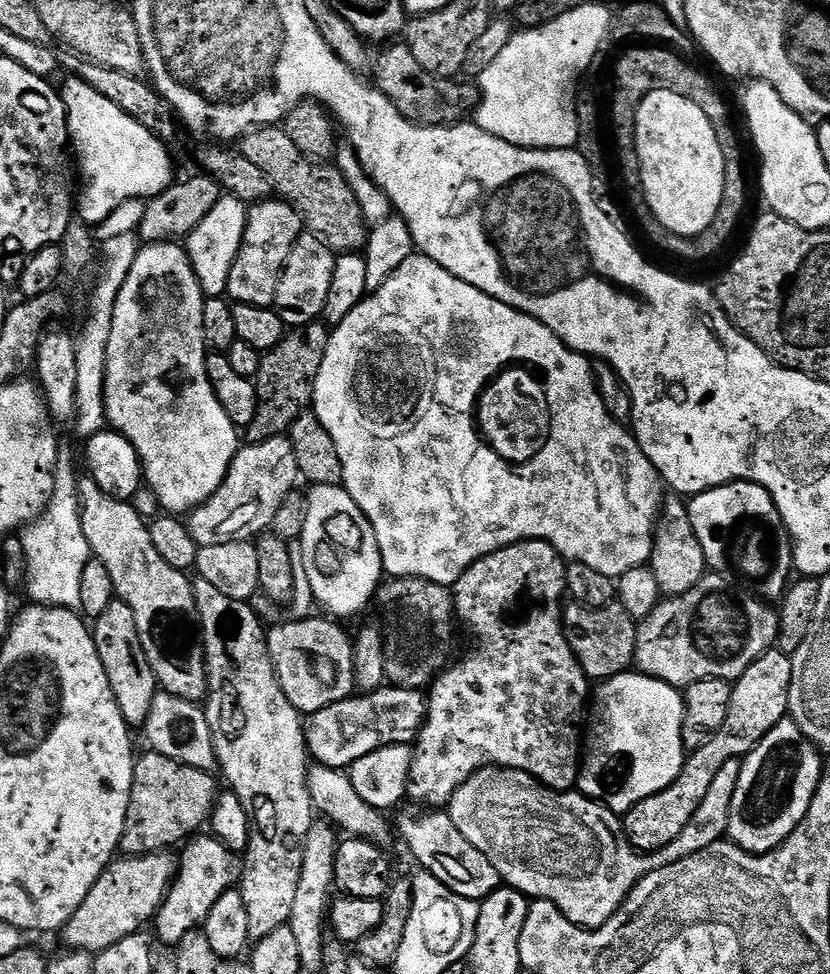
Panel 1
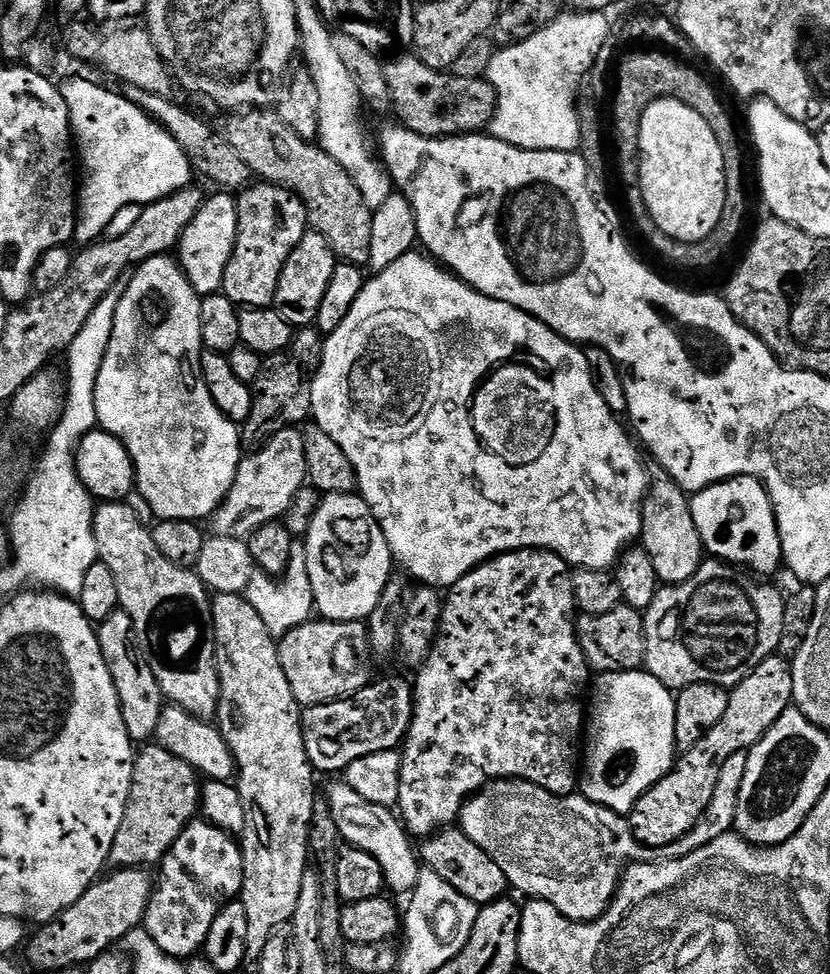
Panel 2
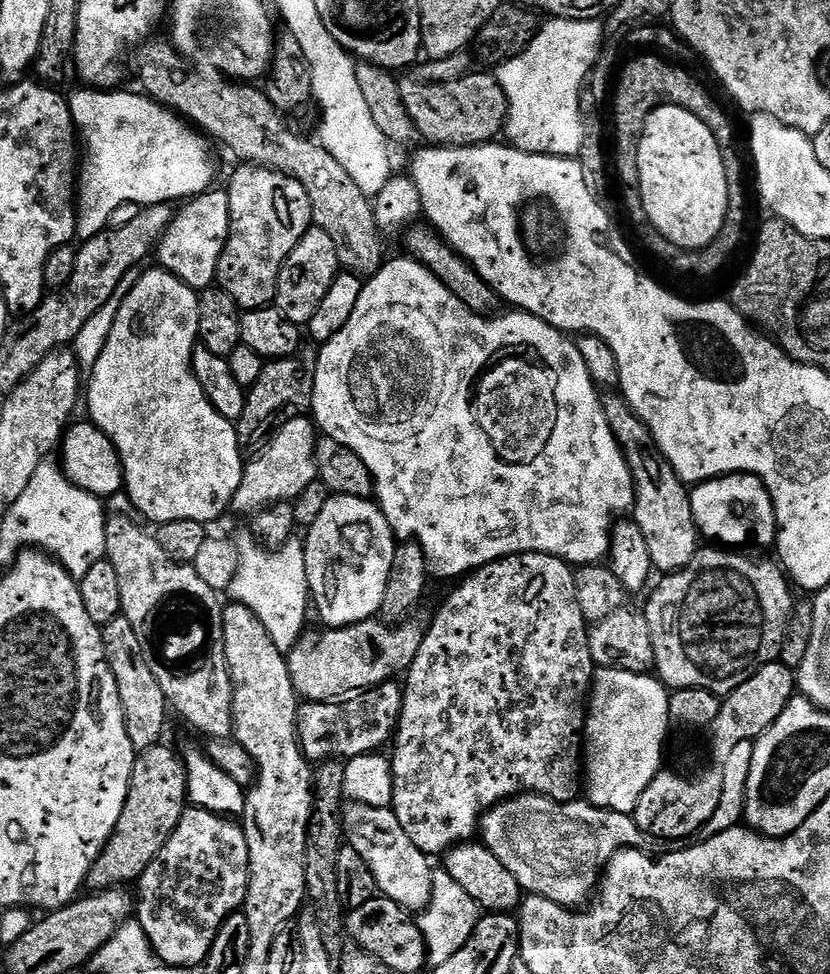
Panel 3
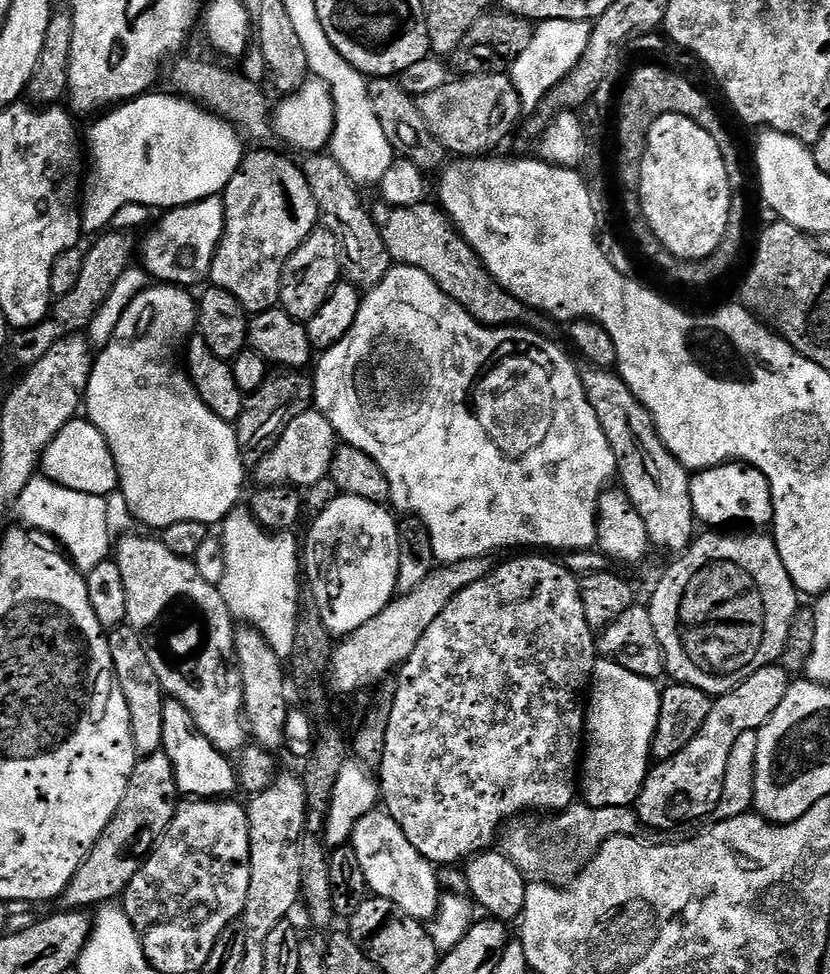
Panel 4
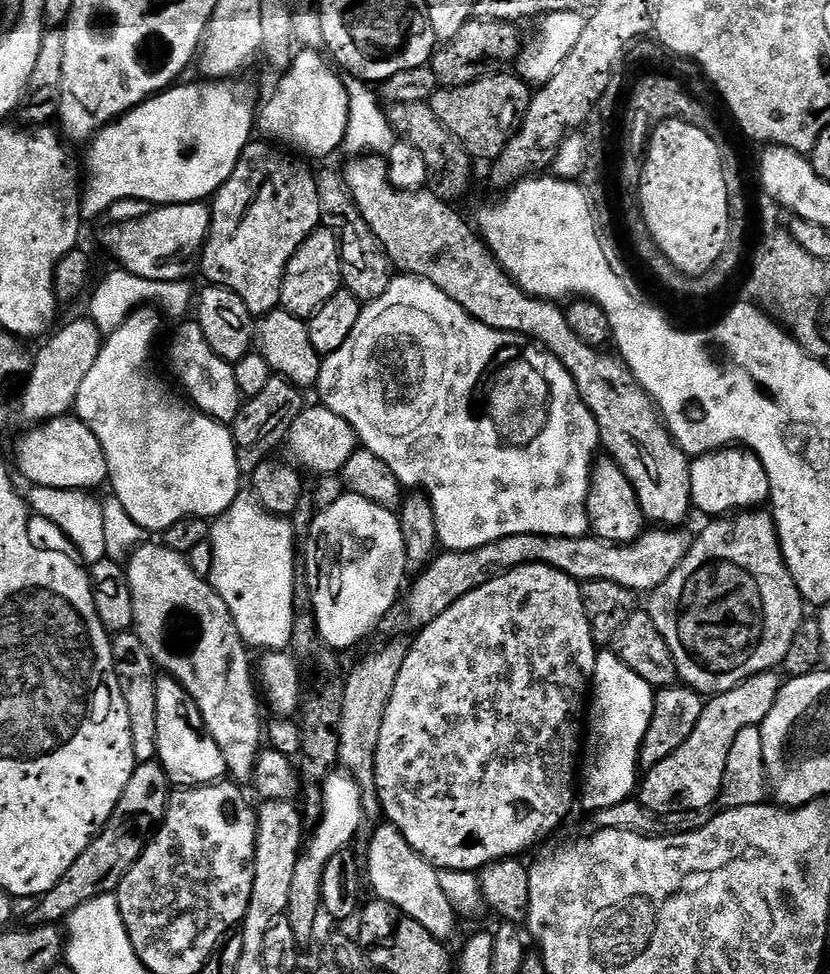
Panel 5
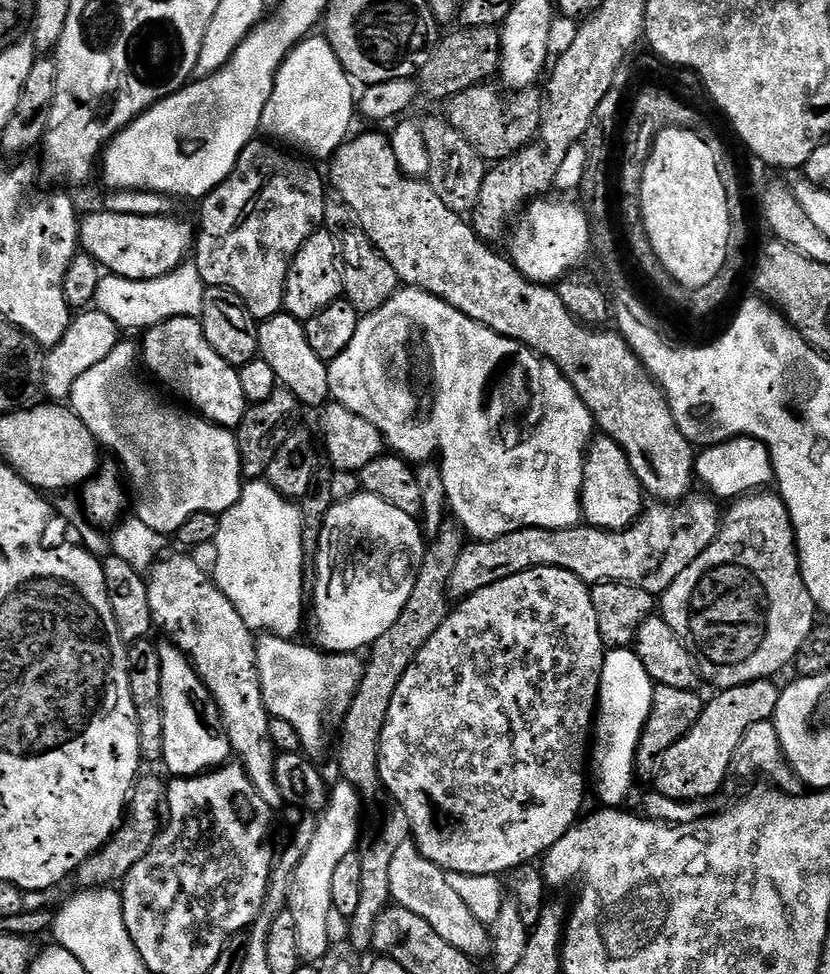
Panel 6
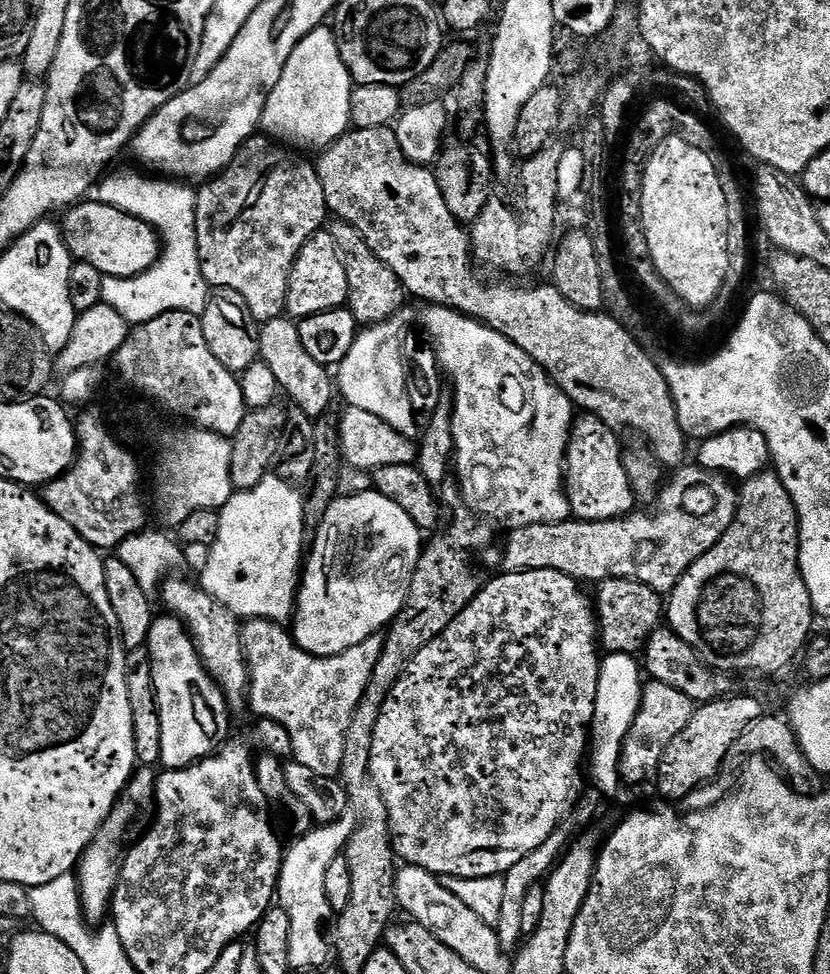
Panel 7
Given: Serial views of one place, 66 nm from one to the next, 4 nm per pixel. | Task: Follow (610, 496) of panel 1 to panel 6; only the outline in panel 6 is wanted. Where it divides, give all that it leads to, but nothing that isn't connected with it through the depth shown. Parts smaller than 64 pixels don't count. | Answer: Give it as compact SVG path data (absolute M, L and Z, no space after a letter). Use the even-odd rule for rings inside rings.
M401 287L396 292L390 302L386 302L386 306L382 306L378 310L361 315L358 330L354 330L354 338L350 338L350 346L346 346L346 350L342 350L342 354L338 354L338 358L334 358L328 364L328 377L330 378L330 396L335 403L341 404L354 414L358 414L370 422L380 435L384 437L385 445L396 456L405 462L411 462L413 465L419 466L433 459L435 452L440 455L438 465L440 468L442 482L445 483L445 498L447 507L450 509L451 515L456 515L456 520L469 532L470 535L476 536L477 541L497 540L499 536L505 536L507 532L517 532L518 529L534 528L546 529L548 531L560 531L566 528L577 527L582 520L580 515L580 492L581 478L584 473L584 453L587 452L589 444L594 439L594 421L590 410L582 402L582 398L578 398L578 394L574 390L574 386L570 386L570 382L565 376L557 375L555 379L552 376L544 379L544 390L546 390L546 398L542 398L544 404L544 426L542 430L538 430L538 434L534 434L532 438L520 438L516 436L516 446L508 448L506 442L502 442L502 408L492 408L492 412L488 412L484 416L482 410L482 394L504 394L508 384L522 374L526 368L530 366L538 366L542 363L541 357L537 356L532 349L520 344L517 340L511 340L505 336L500 336L494 330L490 330L486 326L482 326L478 322L474 322L466 314L462 314L454 306L450 306L445 300L440 300L434 294L424 292L420 288ZM415 328L421 328L424 331L424 340L428 343L428 352L432 355L432 384L436 387L436 397L432 400L432 413L428 416L425 424L419 424L412 417L412 400L408 397L408 352L404 348L400 348L400 340L404 340L411 334Z

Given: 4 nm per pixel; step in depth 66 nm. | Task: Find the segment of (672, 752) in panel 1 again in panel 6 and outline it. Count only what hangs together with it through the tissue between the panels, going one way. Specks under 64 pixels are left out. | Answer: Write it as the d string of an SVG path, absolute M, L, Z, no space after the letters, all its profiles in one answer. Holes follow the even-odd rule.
M628 648L611 649L604 657L600 671L600 695L594 713L594 735L590 740L590 788L596 791L599 802L605 808L620 808L623 800L632 792L632 780L636 776L636 751L640 735L650 718L654 682L646 674L635 651Z

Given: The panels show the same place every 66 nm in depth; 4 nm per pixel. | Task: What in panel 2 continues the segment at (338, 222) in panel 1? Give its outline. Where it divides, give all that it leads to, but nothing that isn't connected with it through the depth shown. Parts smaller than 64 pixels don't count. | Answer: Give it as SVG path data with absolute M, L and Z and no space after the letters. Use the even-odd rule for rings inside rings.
M248 110L233 116L236 117L229 122L226 135L230 146L234 146L235 152L244 159L246 166L250 166L253 177L289 188L306 206L311 231L322 234L322 238L330 242L336 257L349 264L367 265L370 258L370 226L373 210L366 204L361 191L355 186L346 170L321 147L298 138L298 134L294 134L294 130L290 130L290 126L286 126L286 122L282 122L282 118L277 116L275 111Z

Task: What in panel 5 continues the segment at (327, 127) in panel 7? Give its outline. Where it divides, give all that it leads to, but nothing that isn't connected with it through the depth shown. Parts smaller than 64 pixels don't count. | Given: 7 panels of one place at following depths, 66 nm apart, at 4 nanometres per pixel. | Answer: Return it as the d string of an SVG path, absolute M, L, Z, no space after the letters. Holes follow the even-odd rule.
M300 50L292 57L292 65L279 77L280 85L273 90L268 105L259 109L258 132L277 145L297 148L308 156L332 156L344 148L348 96L345 81L336 77L337 69L319 55L316 50Z

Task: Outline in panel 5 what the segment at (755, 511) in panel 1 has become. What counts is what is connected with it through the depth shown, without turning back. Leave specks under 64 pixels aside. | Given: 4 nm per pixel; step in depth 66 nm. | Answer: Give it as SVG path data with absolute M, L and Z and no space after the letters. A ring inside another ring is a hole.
M729 446L711 458L693 459L691 465L690 494L697 513L705 512L708 518L724 518L741 510L756 510L769 503L772 487L762 462L753 452Z

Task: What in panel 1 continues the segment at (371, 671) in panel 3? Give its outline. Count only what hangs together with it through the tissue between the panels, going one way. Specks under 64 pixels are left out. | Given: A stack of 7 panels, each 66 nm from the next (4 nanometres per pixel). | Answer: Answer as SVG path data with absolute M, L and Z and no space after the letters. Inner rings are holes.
M316 615L289 619L289 624L276 624L273 628L269 627L266 632L268 653L278 682L282 686L282 694L286 694L286 698L290 698L292 705L302 714L311 714L331 704L349 699L356 688L353 637L350 634L348 637L347 630L340 625L343 623L332 618L325 618L323 615L320 615L321 617Z

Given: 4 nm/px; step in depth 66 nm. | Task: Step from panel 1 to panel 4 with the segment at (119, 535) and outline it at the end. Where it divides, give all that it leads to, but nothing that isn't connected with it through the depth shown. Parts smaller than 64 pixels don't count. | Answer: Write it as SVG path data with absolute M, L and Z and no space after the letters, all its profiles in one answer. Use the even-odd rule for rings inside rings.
M124 536L120 540L119 537L114 544L114 559L118 570L122 570L122 583L126 585L126 614L128 615L126 624L137 634L141 642L141 650L144 652L144 656L150 660L150 665L154 666L154 673L158 676L158 682L161 683L163 691L177 705L190 710L190 718L194 718L194 722L198 722L198 730L202 730L202 734L206 734L206 738L210 738L210 742L218 751L225 754L239 753L240 749L249 743L250 733L244 719L244 691L242 690L240 670L236 662L237 625L234 623L231 610L222 598L219 587L206 582L206 578L202 578L202 574L198 574L195 563L189 557L170 554L170 550L166 550L166 546L158 538L147 540L144 536Z

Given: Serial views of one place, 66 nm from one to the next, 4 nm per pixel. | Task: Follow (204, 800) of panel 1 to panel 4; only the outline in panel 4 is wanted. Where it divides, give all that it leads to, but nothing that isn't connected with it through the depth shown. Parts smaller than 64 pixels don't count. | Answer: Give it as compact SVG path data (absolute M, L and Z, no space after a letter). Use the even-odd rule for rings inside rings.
M159 750L141 755L130 774L122 806L118 806L114 818L110 818L98 842L94 842L88 857L82 866L78 866L74 878L70 878L70 886L66 886L58 901L59 907L64 910L92 910L101 904L119 901L134 874L138 874L156 843L166 834L176 813L179 796L174 766L167 754Z

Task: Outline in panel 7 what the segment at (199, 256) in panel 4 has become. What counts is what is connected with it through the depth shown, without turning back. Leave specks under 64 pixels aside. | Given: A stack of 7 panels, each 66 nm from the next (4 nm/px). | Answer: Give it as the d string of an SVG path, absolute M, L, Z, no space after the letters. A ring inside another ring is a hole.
M81 202L63 213L64 241L76 260L98 266L105 278L128 280L150 270L160 256L162 245L156 231L137 216L99 202Z

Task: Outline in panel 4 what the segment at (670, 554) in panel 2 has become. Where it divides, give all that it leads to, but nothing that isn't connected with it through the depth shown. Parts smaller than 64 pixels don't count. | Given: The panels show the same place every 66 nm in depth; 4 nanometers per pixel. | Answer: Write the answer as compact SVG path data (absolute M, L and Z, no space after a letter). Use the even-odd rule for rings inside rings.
M589 367L587 371L583 373L582 379L584 388L588 391L588 401L590 406L594 406L594 414L598 414L598 422L602 422L602 430L606 434L606 442L610 442L610 450L614 450L619 483L630 498L630 502L634 502L634 510L642 514L642 522L646 522L649 545L653 549L665 548L668 552L676 552L672 554L683 553L698 532L696 511L690 498L692 481L689 469L683 468L678 458L670 454L646 406L638 402L638 398L630 390L630 386L626 386L623 378L607 368Z

